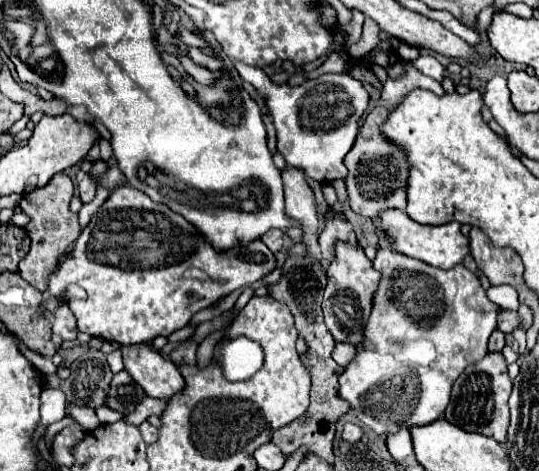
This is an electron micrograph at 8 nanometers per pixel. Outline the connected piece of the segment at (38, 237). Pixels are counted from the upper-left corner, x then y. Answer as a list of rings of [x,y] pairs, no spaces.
[[[56,173],[52,177],[52,181],[48,181],[48,185],[44,185],[44,187],[32,191],[32,193],[26,193],[20,201],[22,213],[30,217],[30,223],[24,227],[24,231],[30,237],[32,245],[30,245],[28,255],[20,261],[18,273],[24,281],[28,281],[32,287],[36,287],[42,293],[46,291],[48,273],[60,263],[62,255],[72,249],[76,237],[82,231],[82,227],[78,223],[78,215],[68,209],[68,203],[72,199],[72,195],[74,195],[72,179],[64,173]]]

